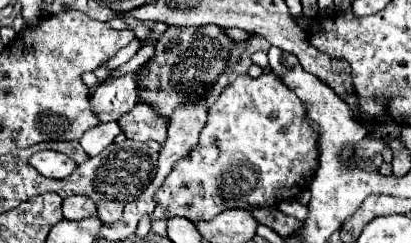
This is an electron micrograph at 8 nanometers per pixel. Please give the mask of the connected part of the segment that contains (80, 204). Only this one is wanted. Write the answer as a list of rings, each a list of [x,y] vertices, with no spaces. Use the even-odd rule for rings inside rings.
[[[69,197],[63,201],[63,215],[69,221],[81,221],[85,217],[97,215],[95,203],[87,197]]]

